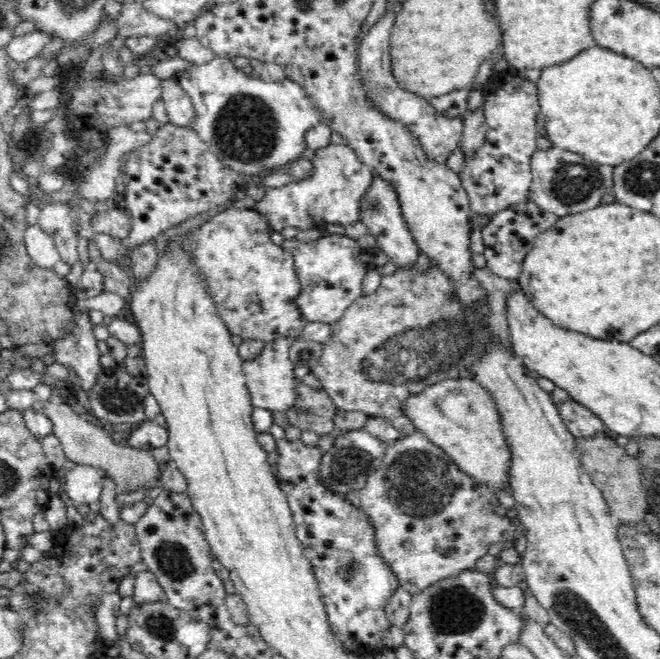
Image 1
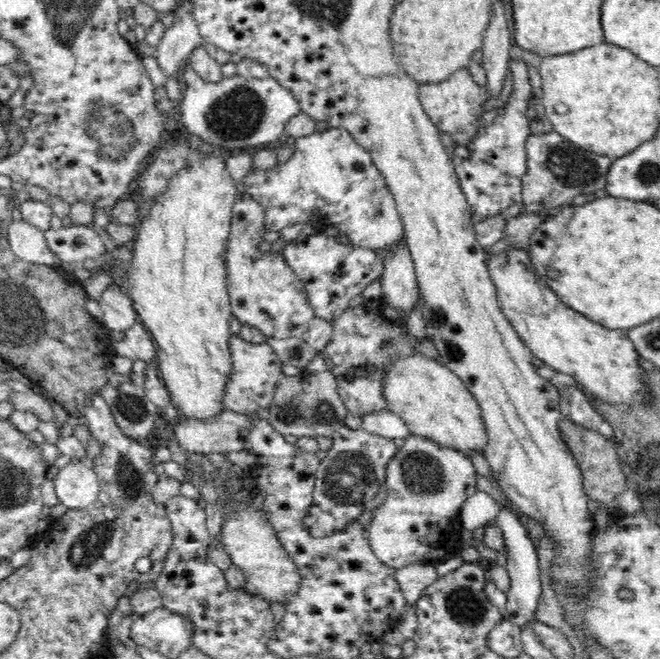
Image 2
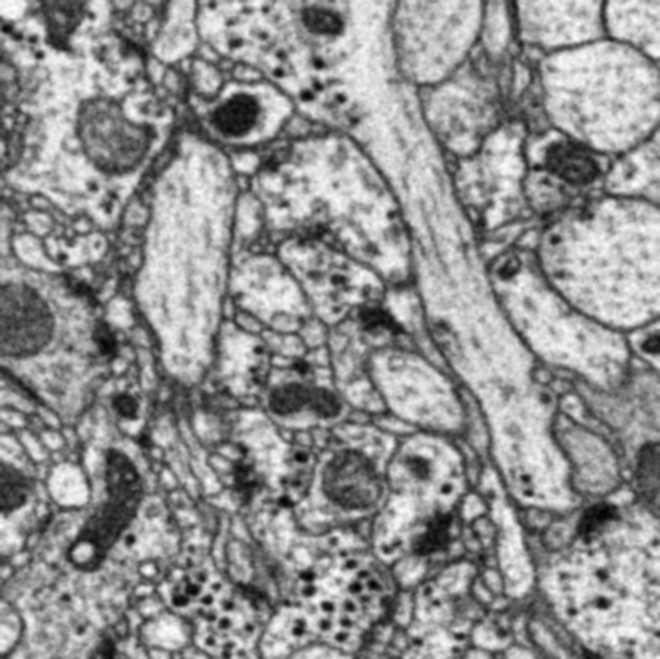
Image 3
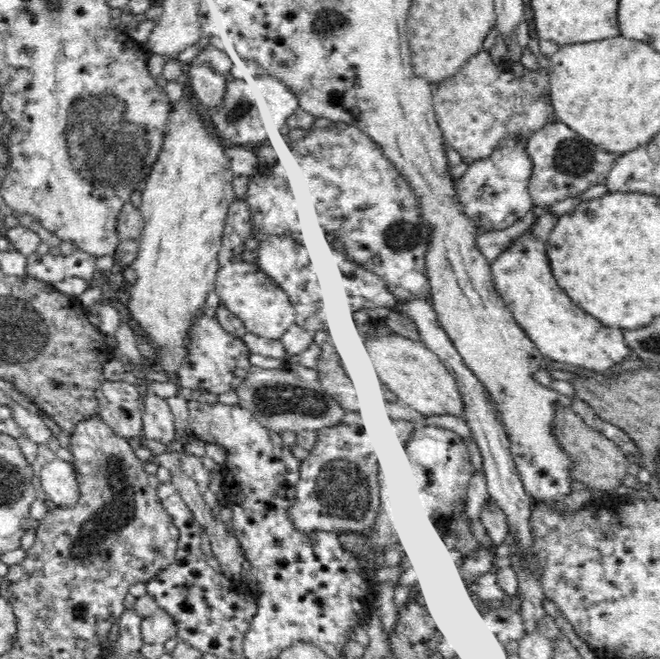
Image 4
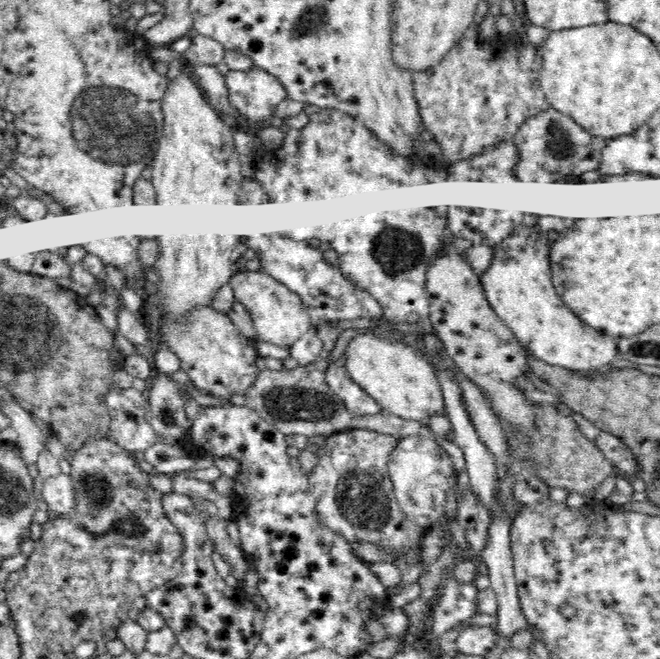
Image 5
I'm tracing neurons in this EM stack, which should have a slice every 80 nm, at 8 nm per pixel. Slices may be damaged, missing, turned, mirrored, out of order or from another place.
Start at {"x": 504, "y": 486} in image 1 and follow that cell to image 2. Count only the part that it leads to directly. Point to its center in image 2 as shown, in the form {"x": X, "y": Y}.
{"x": 435, "y": 404}

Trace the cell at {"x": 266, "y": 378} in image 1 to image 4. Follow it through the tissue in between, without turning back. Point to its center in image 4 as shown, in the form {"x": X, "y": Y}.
{"x": 219, "y": 362}

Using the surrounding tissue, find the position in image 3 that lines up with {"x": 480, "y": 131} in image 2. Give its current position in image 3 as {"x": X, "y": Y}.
{"x": 481, "y": 136}

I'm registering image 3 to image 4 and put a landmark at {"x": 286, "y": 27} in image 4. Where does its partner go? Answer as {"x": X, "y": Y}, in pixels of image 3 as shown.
{"x": 278, "y": 31}

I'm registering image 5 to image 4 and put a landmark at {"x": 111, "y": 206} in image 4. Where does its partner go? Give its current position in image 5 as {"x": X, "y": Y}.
{"x": 120, "y": 181}

